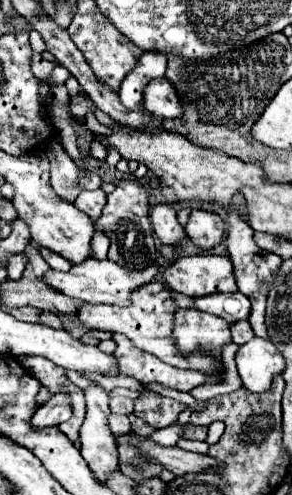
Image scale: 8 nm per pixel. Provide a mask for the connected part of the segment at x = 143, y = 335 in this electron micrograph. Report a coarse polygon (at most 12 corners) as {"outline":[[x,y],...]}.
{"outline":[[161,281],[131,291],[131,305],[83,303],[89,329],[123,333],[173,367],[213,371],[181,359],[171,335],[177,305]]}

